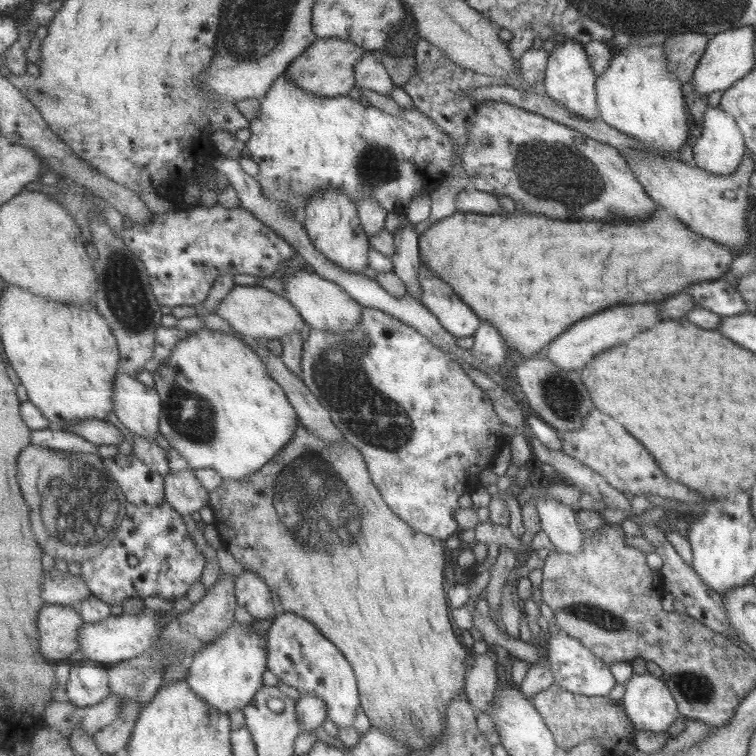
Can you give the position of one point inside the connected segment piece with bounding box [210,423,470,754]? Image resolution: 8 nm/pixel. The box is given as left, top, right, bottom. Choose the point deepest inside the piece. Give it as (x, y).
(382, 600)

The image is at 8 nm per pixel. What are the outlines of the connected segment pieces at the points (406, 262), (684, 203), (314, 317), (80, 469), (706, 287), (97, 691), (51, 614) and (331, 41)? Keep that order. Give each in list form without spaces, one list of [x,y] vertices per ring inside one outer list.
[[[408,221],[404,227],[396,231],[395,235],[395,253],[391,256],[393,262],[393,271],[398,278],[404,282],[406,292],[412,297],[422,300],[422,286],[420,286],[420,268],[419,242],[418,234],[414,231],[414,223]]]
[[[629,149],[623,153],[626,162],[630,164],[634,176],[642,183],[646,194],[654,200],[657,206],[664,207],[666,210],[671,211],[686,227],[690,227],[694,233],[705,236],[707,239],[712,239],[716,243],[720,243],[730,251],[736,254],[738,250],[742,250],[750,239],[750,222],[746,217],[749,206],[748,187],[750,185],[750,175],[754,172],[754,160],[752,159],[752,151],[750,155],[742,156],[740,166],[729,175],[715,175],[702,168],[690,166],[675,159],[674,157],[662,157],[662,155],[652,155],[652,153],[642,153],[638,149]]]
[[[313,269],[296,271],[285,283],[287,296],[305,317],[313,330],[326,330],[335,334],[351,332],[362,323],[365,306],[360,304],[341,284],[328,280]]]
[[[32,444],[22,453],[20,470],[22,470],[22,472],[20,472],[22,478],[22,490],[25,492],[26,499],[29,500],[30,506],[33,508],[34,530],[37,532],[37,536],[41,541],[41,546],[46,554],[51,555],[54,558],[63,558],[68,563],[74,561],[83,565],[86,560],[97,558],[102,555],[102,552],[105,552],[112,544],[114,544],[116,533],[119,528],[122,528],[123,517],[127,515],[127,512],[130,512],[130,500],[127,499],[126,494],[122,496],[122,484],[114,478],[114,473],[110,472],[110,468],[108,468],[105,458],[98,454],[90,454],[90,452],[58,451]]]
[[[704,280],[683,289],[692,295],[696,306],[706,308],[721,317],[746,313],[746,301],[740,291],[726,280]]]
[[[86,658],[80,664],[72,665],[67,694],[70,700],[80,707],[94,706],[106,701],[108,697],[114,694],[114,690],[111,688],[111,677],[108,667],[98,664],[90,658]]]
[[[62,604],[47,605],[40,620],[46,656],[56,662],[66,662],[82,650],[82,627],[86,627],[86,620],[77,609]]]
[[[319,38],[314,46],[310,47],[305,55],[300,56],[286,73],[286,78],[294,80],[295,84],[302,86],[307,92],[322,97],[350,96],[352,88],[358,86],[356,77],[357,66],[369,55],[368,49],[354,43],[354,41],[334,38]]]

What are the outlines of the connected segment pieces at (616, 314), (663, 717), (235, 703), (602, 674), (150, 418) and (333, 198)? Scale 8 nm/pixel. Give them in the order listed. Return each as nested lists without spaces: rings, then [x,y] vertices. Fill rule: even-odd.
[[[636,303],[629,305],[616,305],[608,310],[604,309],[596,314],[580,320],[572,328],[568,328],[564,334],[558,336],[552,343],[540,353],[548,357],[550,361],[566,371],[583,369],[590,360],[598,356],[600,352],[608,350],[620,343],[627,343],[633,340],[641,331],[652,328],[654,324],[662,322],[660,317],[660,303]]]
[[[649,673],[633,674],[624,685],[626,686],[626,691],[620,704],[622,704],[636,730],[669,735],[668,728],[682,715],[678,712],[676,701],[672,697],[672,693],[670,693],[665,681]]]
[[[238,621],[238,624],[232,626],[216,642],[194,656],[186,680],[198,695],[222,712],[245,709],[265,688],[264,674],[271,671],[270,647],[264,645],[268,632],[269,630],[256,630],[256,624],[244,624]]]
[[[562,630],[558,635],[550,635],[548,638],[548,651],[544,651],[546,664],[553,673],[554,685],[559,688],[584,696],[608,697],[617,682],[612,676],[609,665],[600,660],[589,648],[586,648],[577,638],[568,635]]]
[[[123,369],[117,380],[117,416],[132,432],[152,441],[162,434],[164,401],[157,389],[148,388]]]
[[[342,190],[320,191],[309,198],[303,212],[304,225],[320,251],[357,273],[365,273],[370,264],[370,251],[373,250],[370,235],[362,224],[360,207],[355,199]]]

